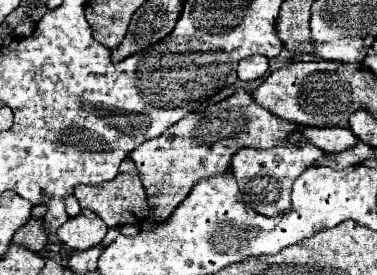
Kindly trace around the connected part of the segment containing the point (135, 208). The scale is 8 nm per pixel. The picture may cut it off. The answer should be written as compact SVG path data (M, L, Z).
M125 159L121 163L119 175L115 179L111 179L111 183L103 183L103 185L95 185L95 187L77 185L73 189L73 195L77 197L81 207L95 211L107 223L107 227L121 227L125 223L143 223L145 191L143 191L143 185L139 183L139 173L135 171L135 163L131 163L131 159Z

